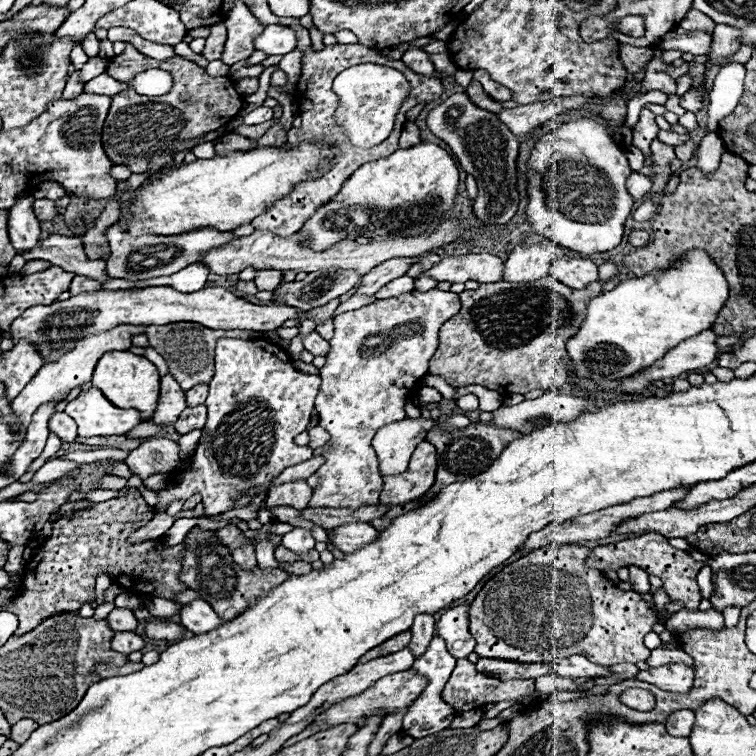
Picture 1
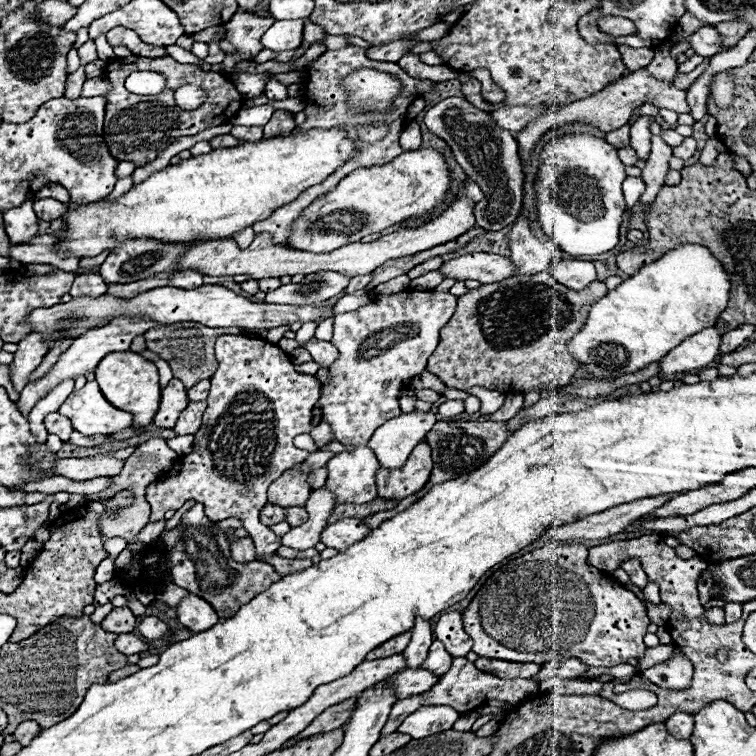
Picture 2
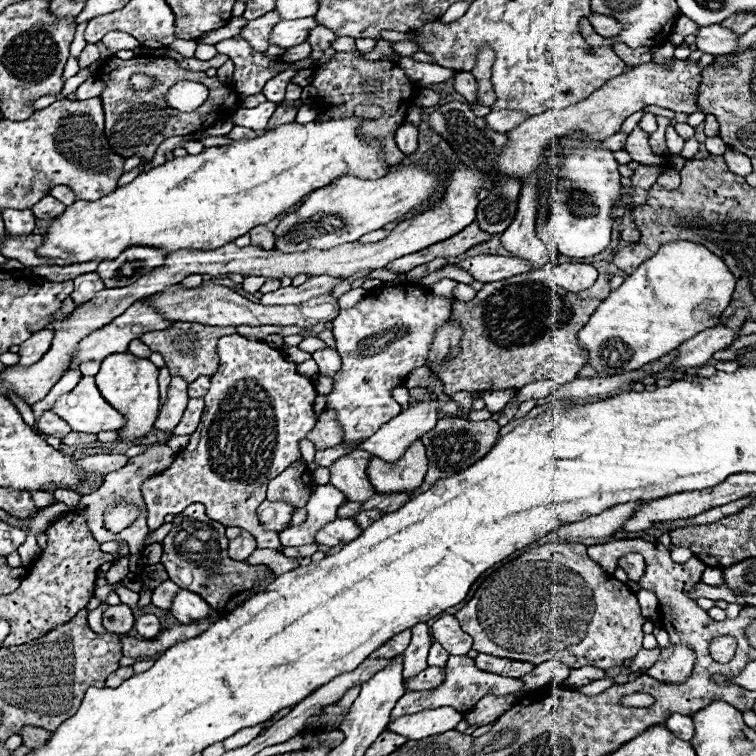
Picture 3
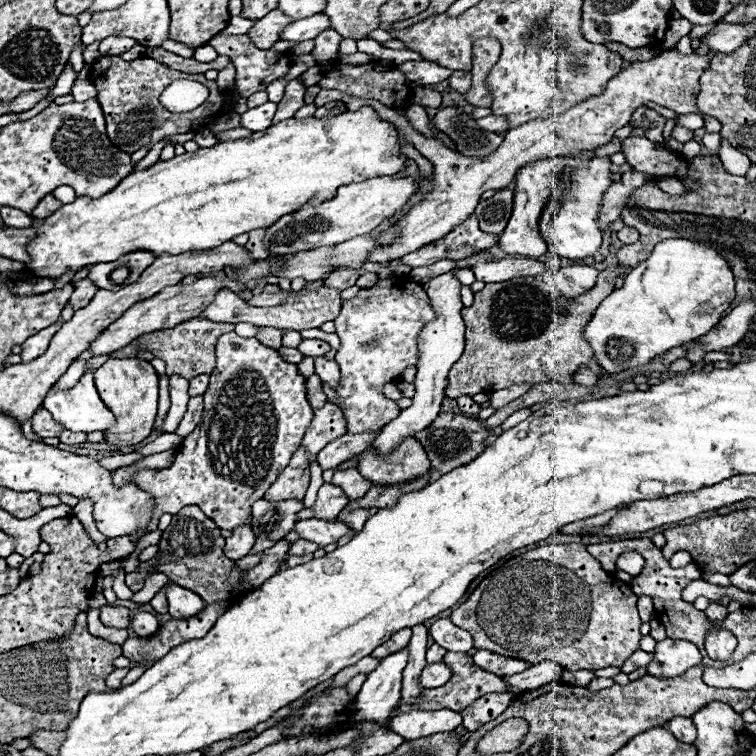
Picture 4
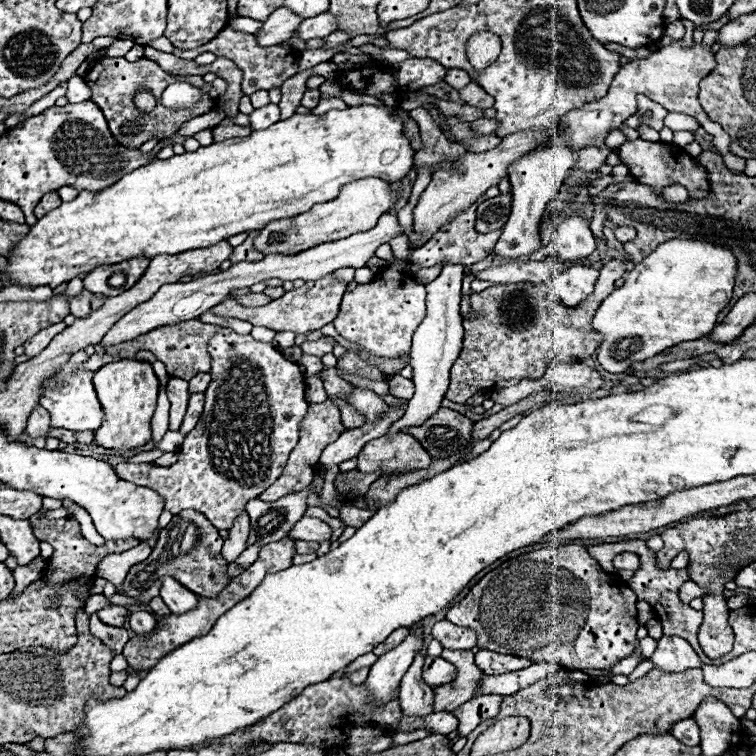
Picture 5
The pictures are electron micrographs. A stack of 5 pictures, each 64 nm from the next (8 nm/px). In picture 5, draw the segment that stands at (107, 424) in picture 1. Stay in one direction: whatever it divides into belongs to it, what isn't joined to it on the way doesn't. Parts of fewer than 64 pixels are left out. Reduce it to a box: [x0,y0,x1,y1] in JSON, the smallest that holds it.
[40,350,104,432]

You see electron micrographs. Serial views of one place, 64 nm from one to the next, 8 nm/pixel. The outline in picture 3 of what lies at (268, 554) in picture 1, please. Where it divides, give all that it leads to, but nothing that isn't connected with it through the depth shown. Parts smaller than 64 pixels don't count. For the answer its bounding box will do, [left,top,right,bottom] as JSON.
[142,334,316,550]

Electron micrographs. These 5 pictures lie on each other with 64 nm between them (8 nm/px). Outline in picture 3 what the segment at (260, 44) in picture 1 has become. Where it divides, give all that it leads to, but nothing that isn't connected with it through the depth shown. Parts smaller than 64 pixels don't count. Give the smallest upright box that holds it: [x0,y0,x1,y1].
[268,18,316,50]

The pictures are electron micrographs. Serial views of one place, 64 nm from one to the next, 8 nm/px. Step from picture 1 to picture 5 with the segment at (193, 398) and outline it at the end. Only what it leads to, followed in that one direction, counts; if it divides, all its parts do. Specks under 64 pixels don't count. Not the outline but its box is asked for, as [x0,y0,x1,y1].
[190,374,210,394]

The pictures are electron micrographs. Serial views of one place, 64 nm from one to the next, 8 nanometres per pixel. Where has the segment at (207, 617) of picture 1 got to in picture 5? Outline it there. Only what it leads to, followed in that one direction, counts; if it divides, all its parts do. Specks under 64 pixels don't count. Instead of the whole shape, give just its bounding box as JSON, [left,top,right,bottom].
[160,576,198,614]

